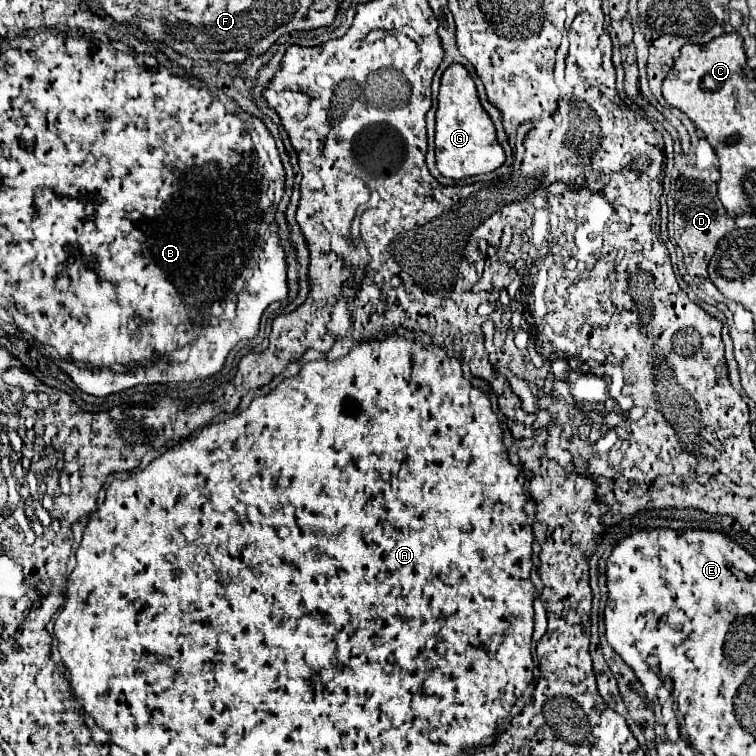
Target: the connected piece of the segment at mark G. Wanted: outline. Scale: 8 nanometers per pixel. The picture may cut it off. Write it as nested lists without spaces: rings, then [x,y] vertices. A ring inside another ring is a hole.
[[[451,64],[441,76],[435,130],[437,130],[435,134],[437,170],[447,178],[465,180],[469,176],[487,174],[497,170],[505,162],[505,152],[497,142],[495,128],[487,112],[479,104],[475,82],[461,64]]]

